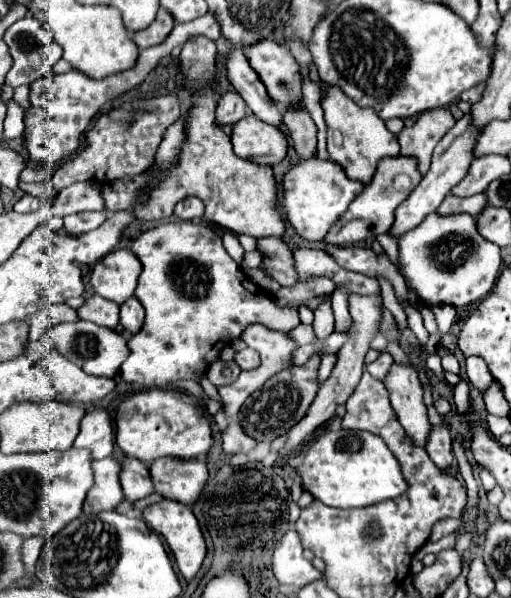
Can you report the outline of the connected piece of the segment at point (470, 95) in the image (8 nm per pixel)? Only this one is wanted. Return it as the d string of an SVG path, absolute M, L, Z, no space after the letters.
M482 82L482 84L478 84L478 86L474 86L474 88L466 90L466 92L462 92L462 94L460 94L460 100L466 100L466 102L470 102L470 104L476 104L476 102L482 98L484 88L486 88L486 82Z

